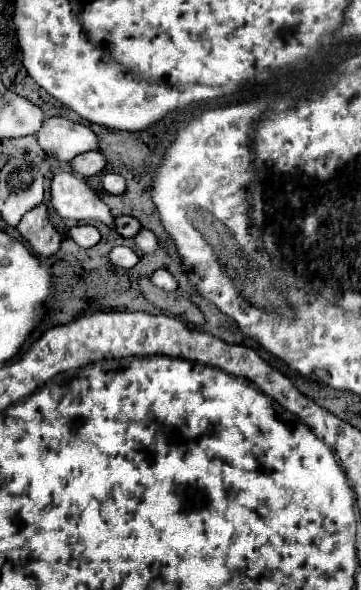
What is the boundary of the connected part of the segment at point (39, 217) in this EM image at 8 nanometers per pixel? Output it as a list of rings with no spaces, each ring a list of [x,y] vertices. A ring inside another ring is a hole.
[[[38,204],[30,212],[26,212],[16,228],[28,240],[36,256],[48,258],[60,248],[60,234],[48,218],[46,204]]]

